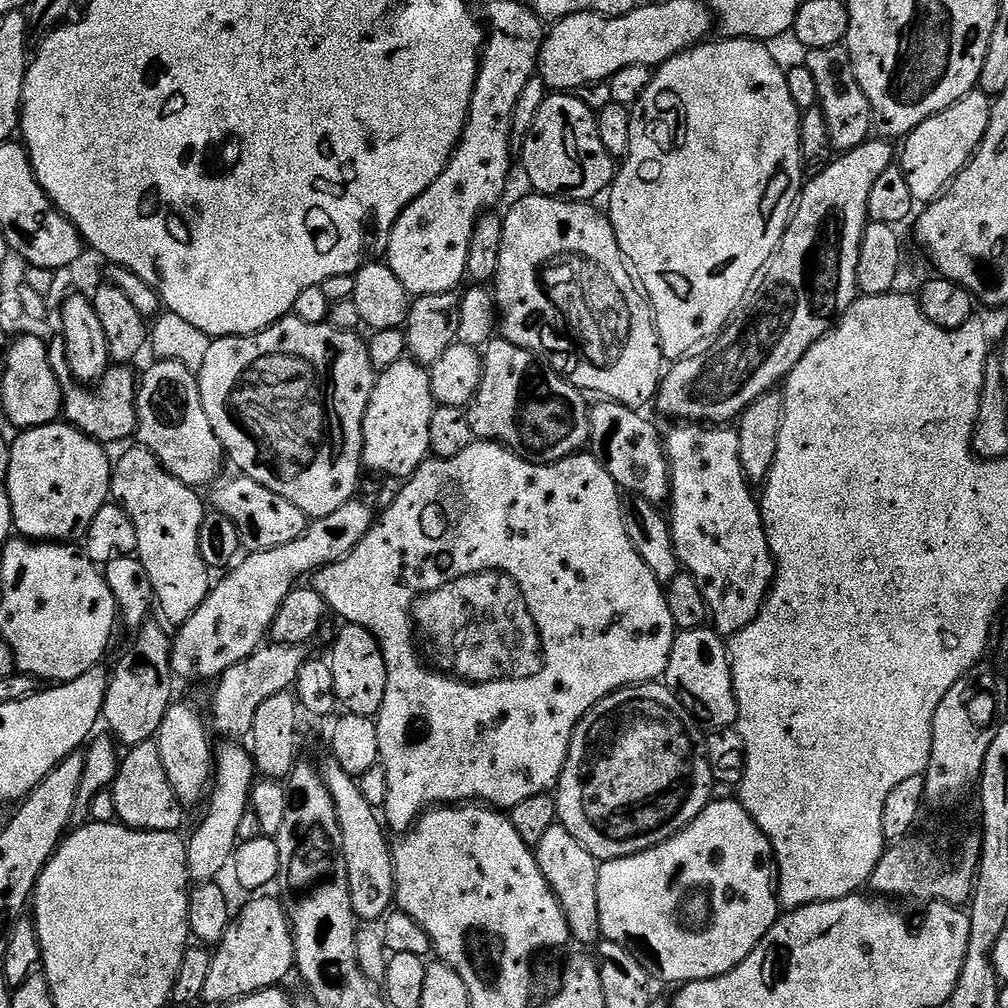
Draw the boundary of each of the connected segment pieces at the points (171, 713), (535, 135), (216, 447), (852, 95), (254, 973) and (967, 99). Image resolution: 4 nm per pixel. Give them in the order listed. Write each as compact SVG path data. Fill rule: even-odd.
M174 702L166 710L166 718L162 718L162 726L155 737L158 750L162 754L162 766L166 770L166 778L170 778L170 786L180 803L191 806L205 799L206 789L214 774L214 748L208 745L209 729L204 729L200 716L188 704Z
M552 94L547 100L542 102L542 110L538 110L538 114L533 118L532 123L527 125L526 132L528 137L524 140L524 172L528 175L528 180L533 184L535 191L542 196L554 196L562 200L571 200L573 202L592 202L595 196L603 197L609 191L610 185L618 171L617 165L614 163L612 155L606 150L606 146L602 146L602 134L598 134L598 122L596 121L597 113L590 110L590 106L582 106L582 102L578 102L578 98L574 94Z
M156 360L139 377L136 390L136 430L134 433L139 447L150 450L154 458L174 478L178 478L186 486L200 490L203 484L212 486L221 479L220 471L226 468L226 457L218 438L214 434L214 426L210 426L210 418L206 418L206 410L202 410L202 394L197 373L191 372L182 362L173 360Z
M847 47L810 48L807 49L803 67L814 74L814 82L818 85L819 107L826 118L826 126L830 130L832 147L843 154L862 146L874 132L874 117L870 98L862 94L862 86L858 86L858 78L854 78L854 66L850 62Z
M260 894L252 900L240 913L235 913L234 919L229 923L226 934L215 945L210 962L210 974L206 974L206 986L203 999L212 1004L228 1005L232 1000L243 996L249 996L255 992L261 992L267 988L283 985L283 980L288 975L293 975L296 962L296 951L292 941L292 926L284 905L279 899L271 900L270 897Z
M979 90L967 92L958 102L946 110L926 118L914 131L903 137L904 149L898 152L898 167L906 174L913 201L927 206L944 195L956 175L962 171L973 156L990 126L993 101Z

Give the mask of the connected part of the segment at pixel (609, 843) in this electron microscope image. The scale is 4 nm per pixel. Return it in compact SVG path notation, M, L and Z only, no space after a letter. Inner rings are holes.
M663 682L621 688L599 700L572 731L568 757L554 792L558 823L598 862L633 856L677 836L714 796L708 742L705 733L696 732L696 728L697 721Z

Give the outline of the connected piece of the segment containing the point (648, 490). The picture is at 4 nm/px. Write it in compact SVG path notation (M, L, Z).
M601 399L590 408L590 452L604 467L606 474L614 478L616 487L625 493L646 498L660 506L669 499L672 491L672 470L668 467L668 454L659 432L650 421L635 408Z

